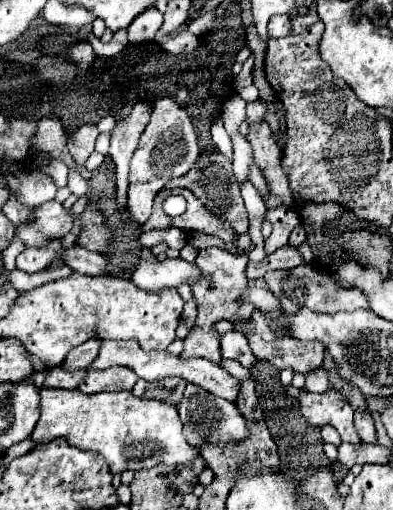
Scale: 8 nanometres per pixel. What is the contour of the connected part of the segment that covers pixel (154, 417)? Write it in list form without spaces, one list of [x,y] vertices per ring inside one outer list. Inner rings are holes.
[[[40,389],[40,419],[32,439],[36,443],[48,443],[66,437],[74,447],[98,451],[112,473],[122,473],[126,469],[152,469],[158,463],[194,463],[200,451],[186,441],[182,427],[176,405],[158,399],[142,399],[132,391],[84,395],[78,389]]]

